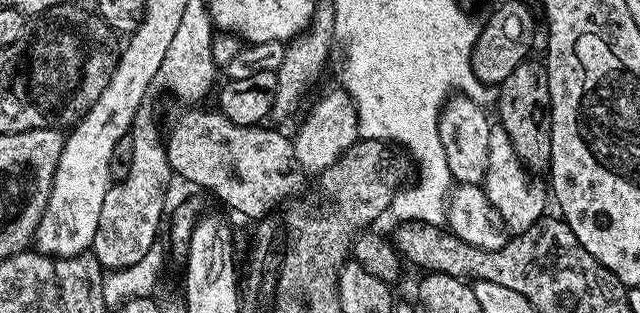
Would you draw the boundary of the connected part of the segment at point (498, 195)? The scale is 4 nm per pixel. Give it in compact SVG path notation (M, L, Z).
M493 125L490 129L490 157L486 165L486 182L483 190L490 205L501 214L505 228L512 235L526 233L538 220L545 218L544 206L550 203L550 195L540 183L532 183L533 176L527 167L514 153L514 145L510 145L510 137L506 129Z

